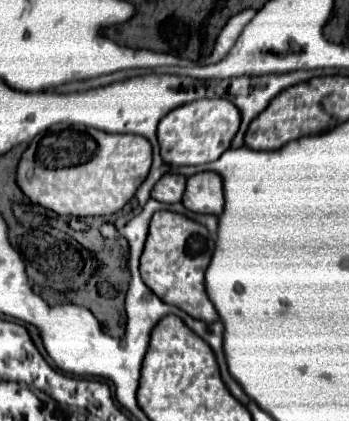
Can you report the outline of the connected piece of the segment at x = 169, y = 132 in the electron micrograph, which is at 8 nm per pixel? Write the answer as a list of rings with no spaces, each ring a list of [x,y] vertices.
[[[198,99],[170,111],[158,123],[160,155],[168,165],[202,165],[216,161],[238,131],[240,113],[228,99]]]

